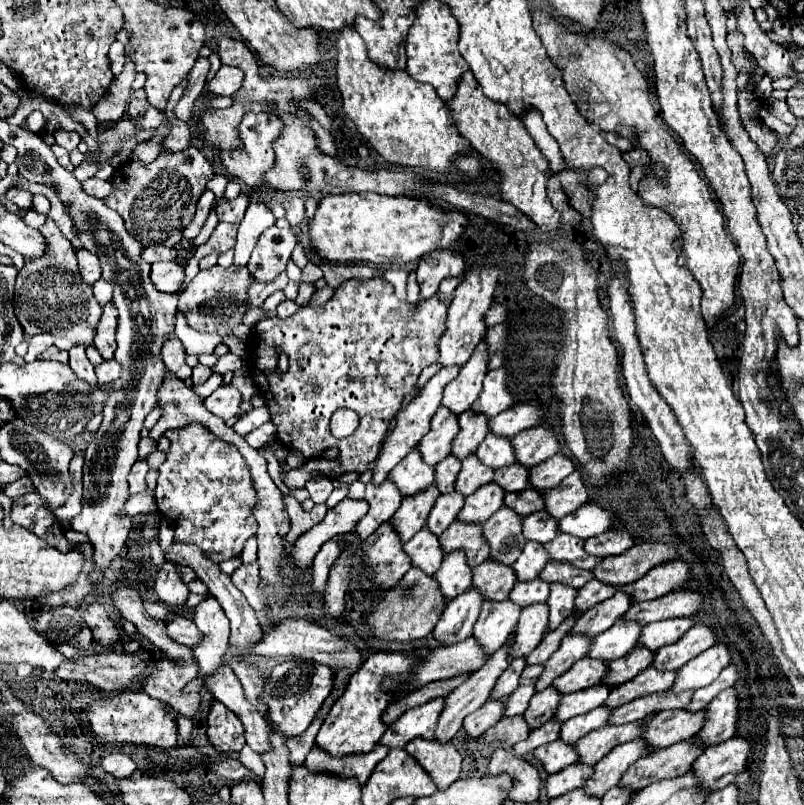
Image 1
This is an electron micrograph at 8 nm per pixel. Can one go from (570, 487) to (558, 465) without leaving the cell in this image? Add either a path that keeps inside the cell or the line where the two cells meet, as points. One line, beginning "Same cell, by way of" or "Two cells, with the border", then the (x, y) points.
Two cells, with the border (541, 494), (544, 491), (549, 491), (558, 487), (558, 485), (560, 485), (560, 483), (566, 477), (568, 477), (568, 475), (571, 475), (577, 468)

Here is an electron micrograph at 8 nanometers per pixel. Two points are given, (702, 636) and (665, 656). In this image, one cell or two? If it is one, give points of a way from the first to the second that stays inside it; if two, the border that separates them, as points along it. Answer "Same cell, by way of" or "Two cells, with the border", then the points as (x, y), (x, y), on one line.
Same cell, by way of (687, 641), (671, 649), (664, 652)

